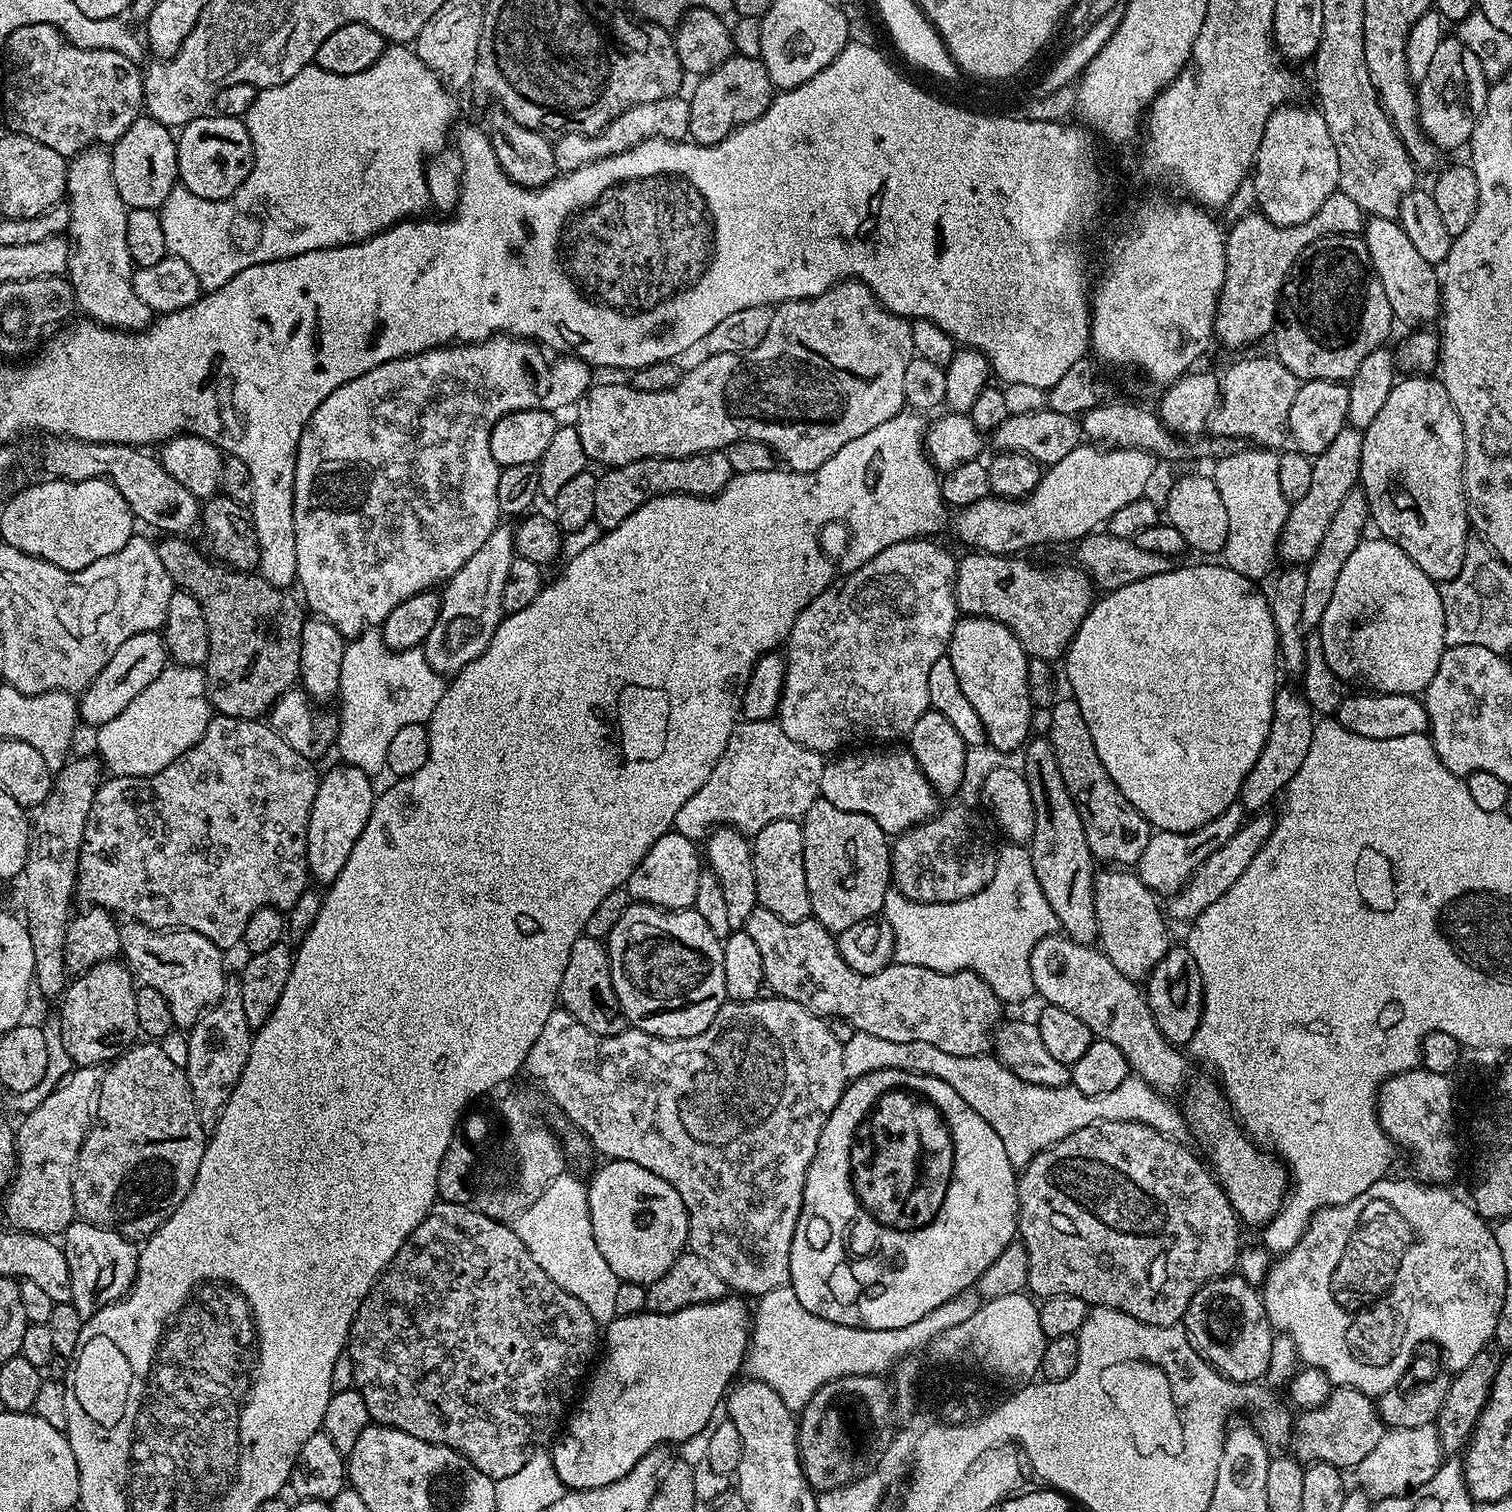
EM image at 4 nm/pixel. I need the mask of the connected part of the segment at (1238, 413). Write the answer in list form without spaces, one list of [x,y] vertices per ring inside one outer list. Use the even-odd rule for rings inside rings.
[[[1275,358],[1269,360],[1240,360],[1225,370],[1220,380],[1220,403],[1212,413],[1210,428],[1215,435],[1240,438],[1241,440],[1263,446],[1268,440],[1277,440],[1283,445],[1288,430],[1288,415],[1294,402],[1294,394],[1298,387],[1296,375],[1280,365]]]

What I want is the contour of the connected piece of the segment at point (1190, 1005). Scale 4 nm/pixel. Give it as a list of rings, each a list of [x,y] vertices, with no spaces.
[[[1186,946],[1169,947],[1162,962],[1154,966],[1146,981],[1146,999],[1154,1022],[1164,1037],[1177,1046],[1191,1045],[1204,1013],[1204,983],[1198,962],[1194,962],[1194,954],[1190,954]]]

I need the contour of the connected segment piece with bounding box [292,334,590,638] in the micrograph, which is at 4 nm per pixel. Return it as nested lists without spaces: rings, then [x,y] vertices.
[[[493,334],[486,340],[479,342],[456,342],[451,346],[437,346],[430,348],[426,352],[420,352],[417,356],[403,356],[397,360],[391,360],[385,364],[374,366],[374,370],[370,370],[366,374],[362,374],[358,378],[354,378],[350,382],[346,382],[342,386],[338,386],[338,390],[334,390],[334,394],[330,394],[318,407],[314,410],[314,414],[308,419],[308,424],[304,427],[304,433],[300,436],[300,441],[296,447],[294,457],[294,490],[296,497],[294,498],[293,512],[296,513],[294,518],[294,530],[296,534],[296,574],[298,584],[304,587],[303,599],[308,599],[307,607],[313,608],[315,615],[321,620],[330,622],[339,632],[346,638],[355,638],[364,632],[370,632],[379,629],[383,625],[385,618],[390,614],[390,610],[394,610],[394,606],[398,606],[402,602],[406,602],[406,598],[416,596],[420,592],[427,592],[437,587],[436,583],[447,582],[452,575],[458,570],[462,570],[462,566],[466,566],[466,562],[470,558],[474,558],[474,554],[478,550],[478,546],[482,546],[482,542],[486,542],[486,538],[490,538],[490,534],[501,523],[502,513],[500,511],[498,500],[498,482],[501,471],[501,465],[496,463],[496,459],[490,454],[490,434],[492,426],[496,421],[501,420],[506,414],[517,412],[518,410],[530,410],[531,408],[543,408],[544,411],[555,413],[556,408],[571,409],[583,397],[584,393],[590,387],[588,381],[589,365],[585,364],[579,358],[571,358],[572,360],[556,360],[553,364],[548,364],[548,360],[544,357],[545,349],[539,343],[533,342],[527,338],[513,336],[511,334]]]

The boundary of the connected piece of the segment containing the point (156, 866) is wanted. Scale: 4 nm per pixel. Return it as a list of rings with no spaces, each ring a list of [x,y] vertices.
[[[213,715],[200,742],[183,752],[173,764],[156,773],[154,779],[147,776],[112,776],[101,783],[94,798],[94,806],[90,806],[90,814],[84,827],[86,847],[81,851],[79,863],[76,865],[79,895],[81,892],[88,899],[85,901],[89,905],[107,908],[113,914],[125,912],[128,915],[125,917],[131,918],[135,923],[145,924],[151,928],[197,932],[210,938],[220,949],[229,950],[228,948],[243,941],[246,924],[258,909],[268,905],[289,910],[309,887],[308,815],[314,806],[319,785],[318,772],[316,776],[311,762],[284,737],[278,735],[275,728],[260,720]]]

